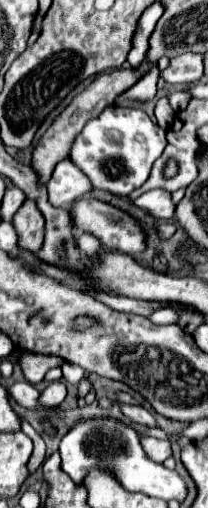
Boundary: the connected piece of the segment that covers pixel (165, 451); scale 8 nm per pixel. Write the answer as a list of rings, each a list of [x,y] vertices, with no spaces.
[[[142,437],[140,443],[142,443],[142,449],[144,449],[146,457],[152,459],[152,461],[156,461],[156,463],[164,463],[172,455],[172,447],[170,447],[168,439]]]

